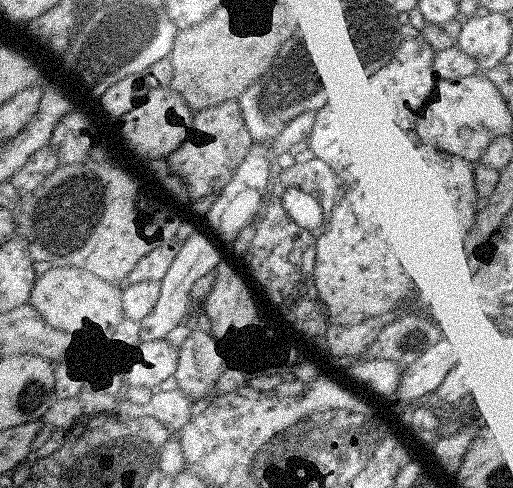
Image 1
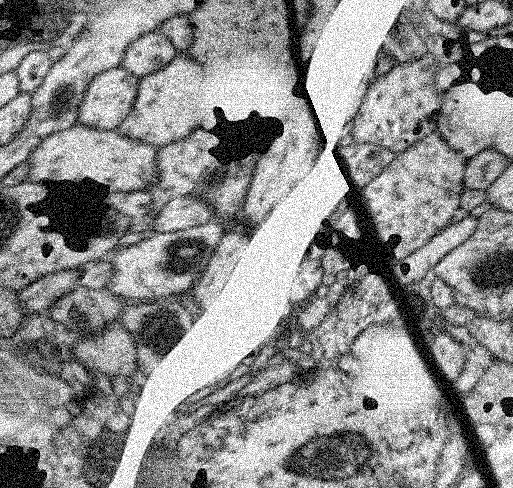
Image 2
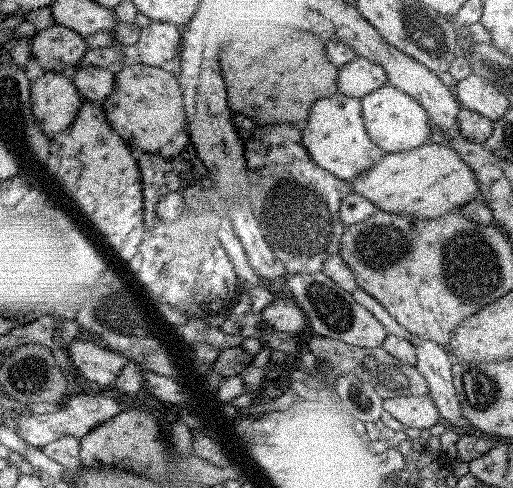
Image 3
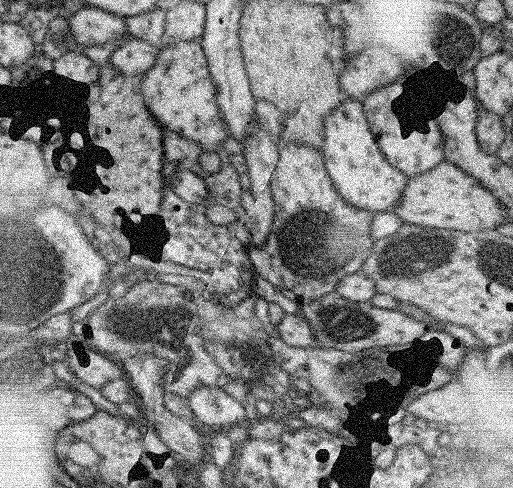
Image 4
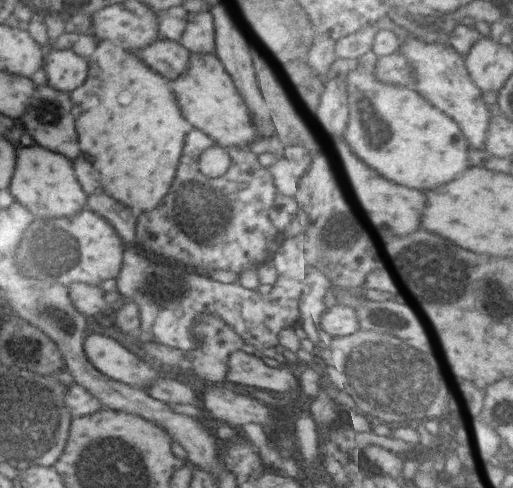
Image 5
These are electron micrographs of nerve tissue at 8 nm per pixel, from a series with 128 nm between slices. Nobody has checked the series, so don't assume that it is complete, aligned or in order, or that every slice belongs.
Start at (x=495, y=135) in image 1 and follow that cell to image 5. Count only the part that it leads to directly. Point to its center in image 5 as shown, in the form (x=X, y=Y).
(x=63, y=70)

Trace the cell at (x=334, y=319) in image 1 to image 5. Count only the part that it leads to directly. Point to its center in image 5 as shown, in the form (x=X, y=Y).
(x=126, y=125)

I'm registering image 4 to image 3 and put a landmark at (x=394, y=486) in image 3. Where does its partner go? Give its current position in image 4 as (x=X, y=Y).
(x=409, y=486)

